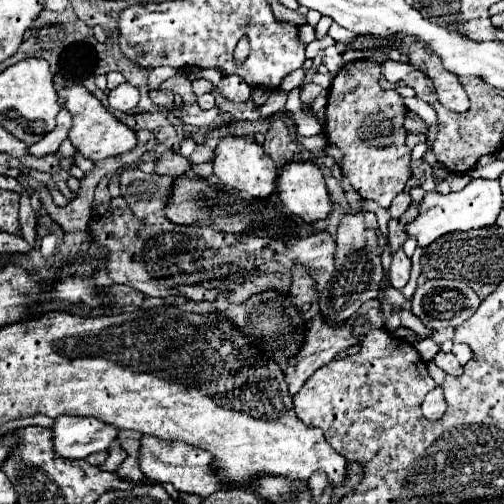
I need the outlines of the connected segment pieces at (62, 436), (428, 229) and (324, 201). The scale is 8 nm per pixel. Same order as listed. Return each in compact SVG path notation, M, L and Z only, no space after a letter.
M60 415L52 425L54 451L66 459L84 459L90 453L108 449L112 437L118 435L116 427L104 425L94 417L68 417Z
M472 179L458 193L448 193L448 195L440 195L436 191L426 193L420 203L418 217L410 225L406 225L406 231L408 235L418 239L420 247L428 247L434 239L438 239L444 233L470 231L494 225L500 209L502 209L502 189L498 179Z
M294 161L280 169L276 191L284 207L306 225L318 225L332 213L332 199L324 175L310 161Z

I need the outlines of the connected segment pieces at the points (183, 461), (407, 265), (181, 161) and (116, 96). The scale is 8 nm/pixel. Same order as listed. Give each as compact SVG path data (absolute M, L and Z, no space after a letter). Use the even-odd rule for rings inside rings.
M144 435L140 439L138 461L140 461L140 469L146 475L146 479L150 479L154 483L172 483L176 491L208 497L210 493L222 489L220 481L210 471L212 455L208 451L196 449L196 447L190 447L184 443L166 443L166 441L158 441L156 437Z
M398 249L392 257L392 265L390 265L390 283L396 287L396 289L402 289L406 283L408 283L408 277L410 277L410 271L412 271L412 261L406 257L406 253L402 249Z
M166 153L166 155L162 155L158 159L158 165L156 165L156 173L172 175L172 177L180 177L188 169L190 169L190 161L184 159L182 155L178 155L178 153Z
M122 83L108 93L108 105L112 109L118 109L118 111L124 111L124 113L134 109L138 105L138 99L140 99L140 93L130 83Z

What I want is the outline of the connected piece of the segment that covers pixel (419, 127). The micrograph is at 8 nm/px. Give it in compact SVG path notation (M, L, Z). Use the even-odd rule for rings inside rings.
M408 111L404 125L406 125L406 131L410 131L410 133L428 133L426 123L416 113L412 113L412 111Z

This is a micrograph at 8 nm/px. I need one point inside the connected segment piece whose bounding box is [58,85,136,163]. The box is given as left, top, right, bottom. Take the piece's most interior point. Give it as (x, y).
(96, 133)

